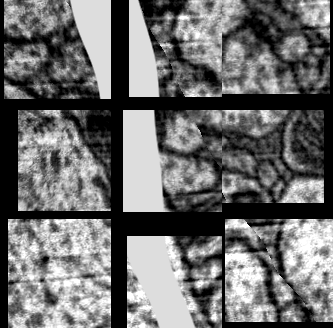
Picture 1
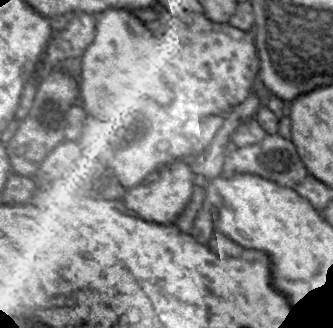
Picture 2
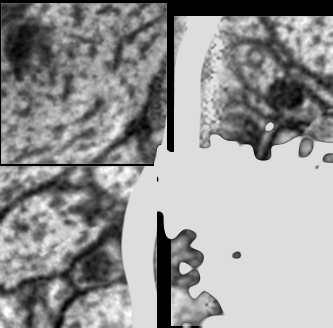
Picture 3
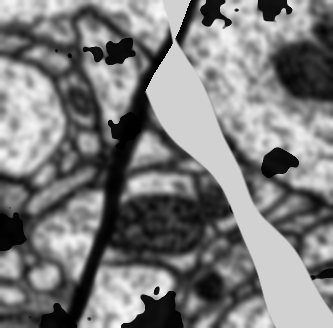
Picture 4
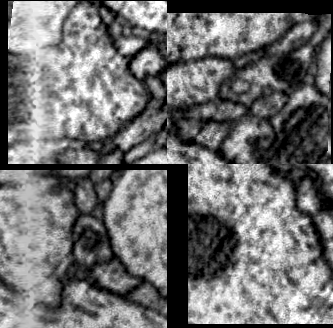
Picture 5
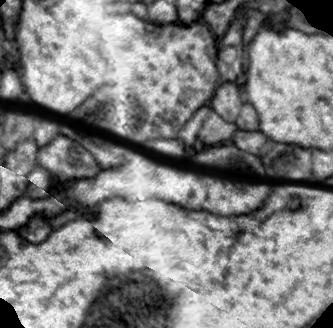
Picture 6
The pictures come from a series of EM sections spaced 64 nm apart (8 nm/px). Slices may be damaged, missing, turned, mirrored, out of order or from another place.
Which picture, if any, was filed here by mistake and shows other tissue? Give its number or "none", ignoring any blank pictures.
none

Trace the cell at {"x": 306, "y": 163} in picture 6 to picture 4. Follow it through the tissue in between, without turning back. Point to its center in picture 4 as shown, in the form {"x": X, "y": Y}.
{"x": 79, "y": 105}

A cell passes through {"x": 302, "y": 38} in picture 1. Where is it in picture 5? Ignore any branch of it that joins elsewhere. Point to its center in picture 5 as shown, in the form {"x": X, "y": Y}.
{"x": 147, "y": 64}

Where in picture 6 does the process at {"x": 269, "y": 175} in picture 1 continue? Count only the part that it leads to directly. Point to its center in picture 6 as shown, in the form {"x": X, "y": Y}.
{"x": 226, "y": 101}

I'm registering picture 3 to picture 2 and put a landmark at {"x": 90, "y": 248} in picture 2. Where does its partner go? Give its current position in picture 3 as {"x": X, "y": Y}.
{"x": 96, "y": 81}

